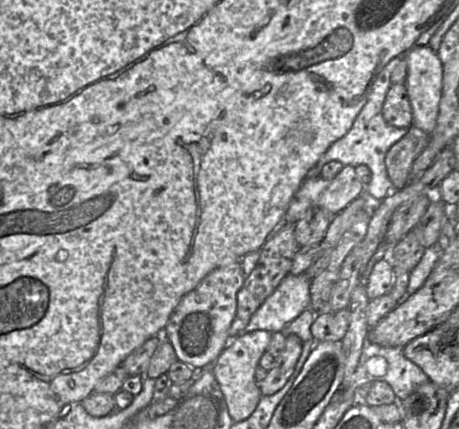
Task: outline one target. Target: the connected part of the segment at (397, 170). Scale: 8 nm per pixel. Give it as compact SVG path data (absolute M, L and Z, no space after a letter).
M412 125L408 133L388 150L385 164L393 190L401 190L407 185L412 165L428 145L429 137L423 130Z

